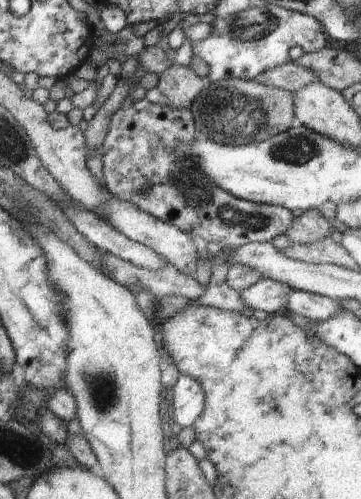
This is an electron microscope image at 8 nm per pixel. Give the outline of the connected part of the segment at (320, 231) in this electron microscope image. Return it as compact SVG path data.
M309 210L297 216L291 222L291 228L285 232L285 236L295 244L315 244L325 238L331 238L333 226L319 210Z

